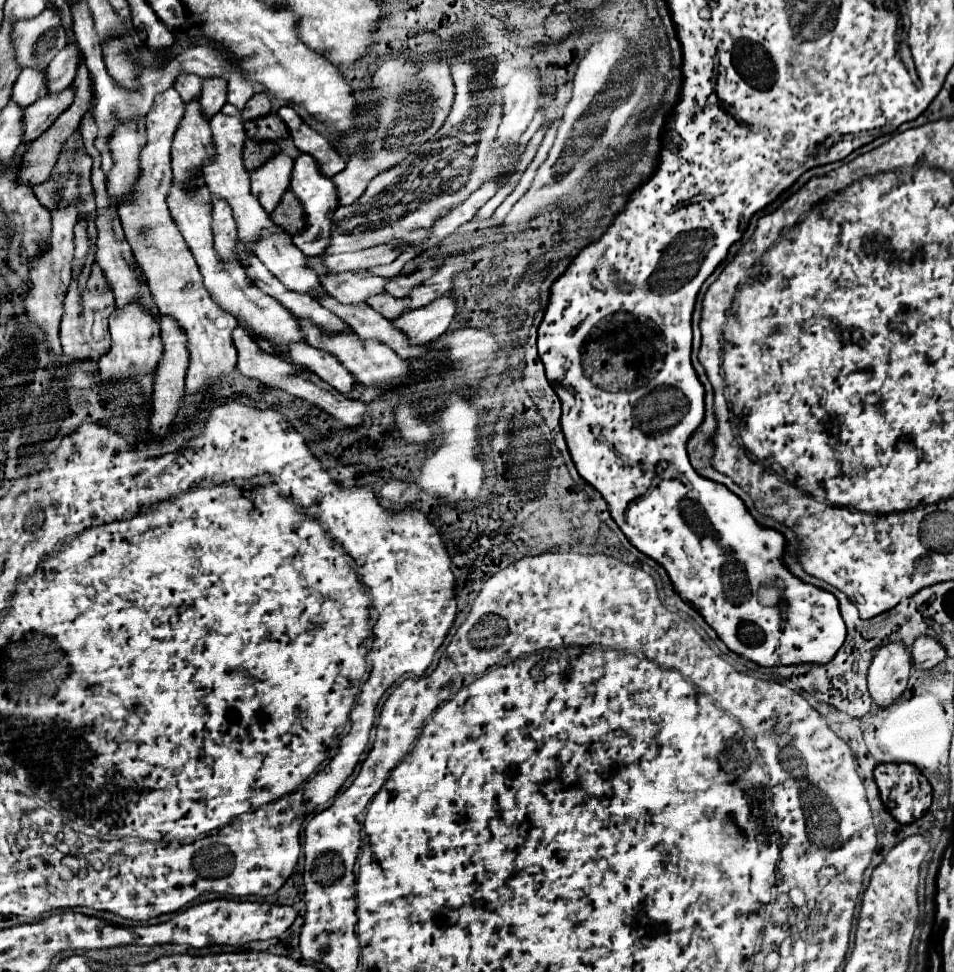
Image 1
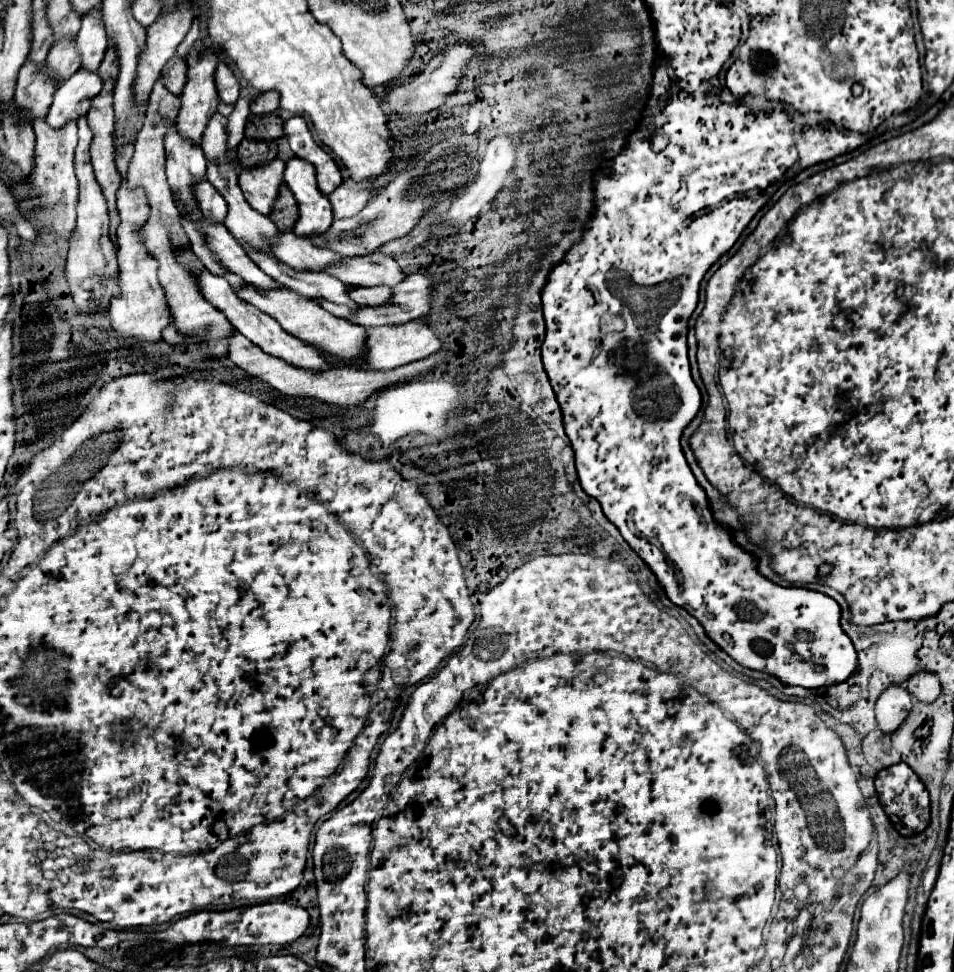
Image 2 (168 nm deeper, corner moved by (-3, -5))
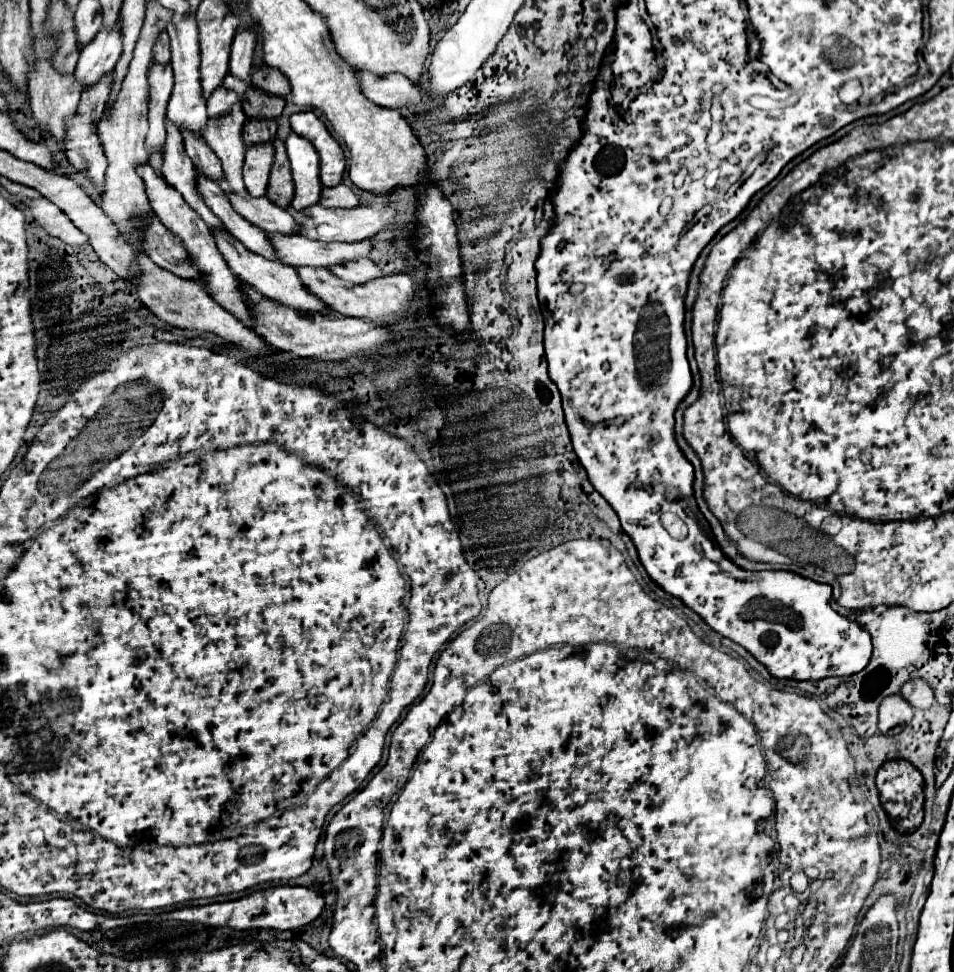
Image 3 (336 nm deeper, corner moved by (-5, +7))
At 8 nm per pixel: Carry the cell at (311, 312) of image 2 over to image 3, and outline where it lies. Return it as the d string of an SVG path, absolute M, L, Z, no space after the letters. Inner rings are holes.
M215 232L215 242L217 242L217 248L223 254L227 266L231 268L231 272L241 282L245 282L247 286L251 286L259 294L263 294L265 298L269 298L281 306L301 310L301 312L319 312L323 316L331 314L329 306L325 306L315 294L309 292L307 286L303 286L303 282L301 282L301 278L293 266L275 264L273 260L263 260L263 256L255 256L253 252L247 252L247 248L243 248L243 244L239 244L239 240L235 240L235 236L223 236L223 232Z

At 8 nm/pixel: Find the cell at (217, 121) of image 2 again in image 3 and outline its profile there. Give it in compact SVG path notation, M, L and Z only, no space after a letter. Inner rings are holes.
M219 86L219 90L215 90L215 92L211 94L211 98L207 100L207 114L209 114L209 118L221 116L221 114L227 112L237 100L239 100L239 98L237 98L235 92L229 92L229 90L225 90L223 86Z

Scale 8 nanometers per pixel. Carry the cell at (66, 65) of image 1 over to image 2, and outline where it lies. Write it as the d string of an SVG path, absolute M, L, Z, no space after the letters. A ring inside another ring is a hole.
M101 8L97 12L89 12L83 18L83 26L77 34L77 50L83 56L83 68L97 70L105 56L107 40L105 40L105 22L101 20Z

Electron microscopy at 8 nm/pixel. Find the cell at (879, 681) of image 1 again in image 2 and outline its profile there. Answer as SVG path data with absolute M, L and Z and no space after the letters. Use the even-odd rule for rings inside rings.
M905 684L887 688L875 704L875 718L877 718L879 730L889 734L895 728L899 728L909 716L911 706L913 706L913 700L911 700L911 694L905 690Z

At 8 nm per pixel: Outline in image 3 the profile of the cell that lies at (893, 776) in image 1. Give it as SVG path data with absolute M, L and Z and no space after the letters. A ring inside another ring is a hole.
M889 760L877 772L877 788L881 796L881 804L893 824L893 828L901 834L915 832L923 822L923 776L921 772L907 760Z

